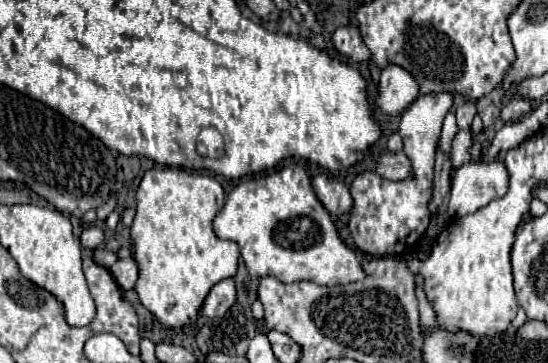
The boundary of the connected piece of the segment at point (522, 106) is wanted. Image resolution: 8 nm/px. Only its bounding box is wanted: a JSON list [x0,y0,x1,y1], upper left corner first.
[500,96,532,122]

